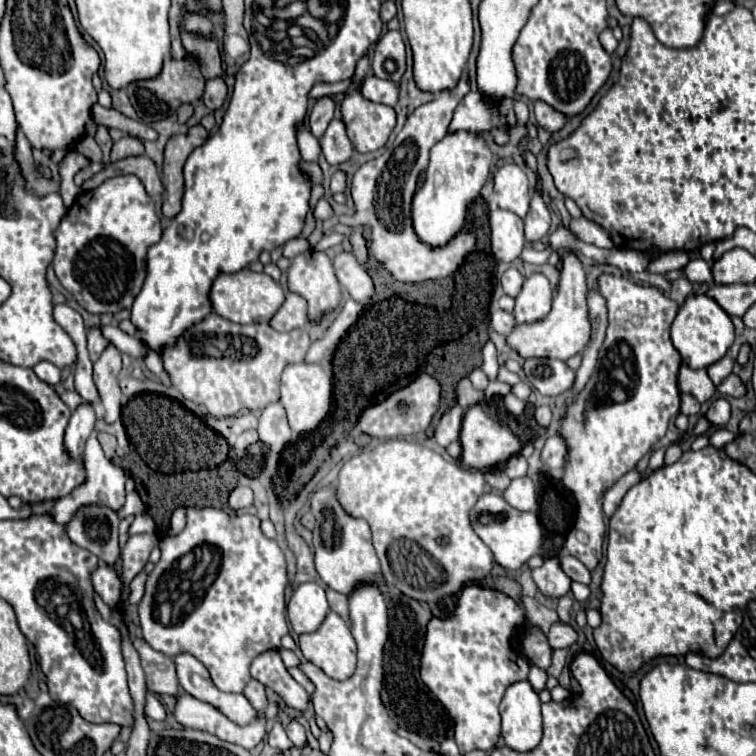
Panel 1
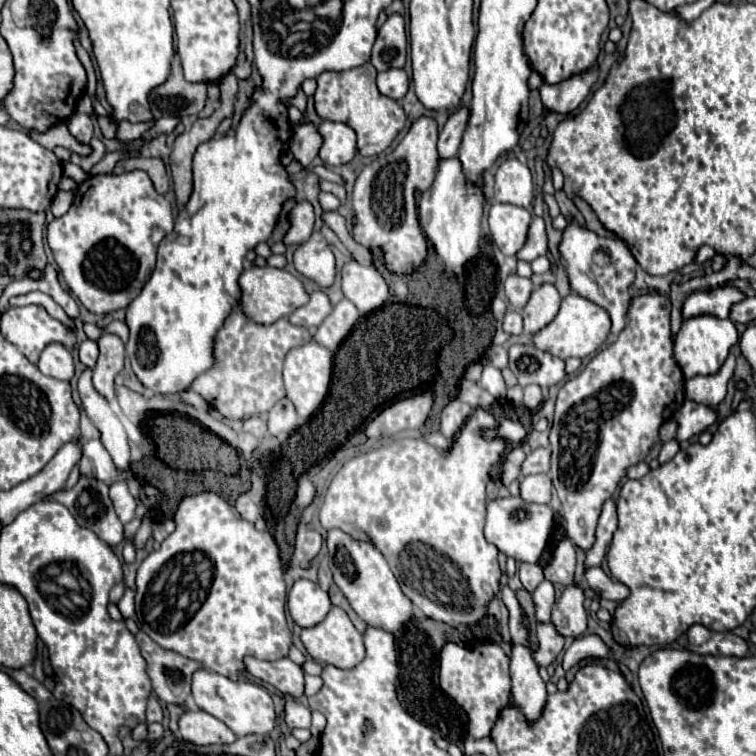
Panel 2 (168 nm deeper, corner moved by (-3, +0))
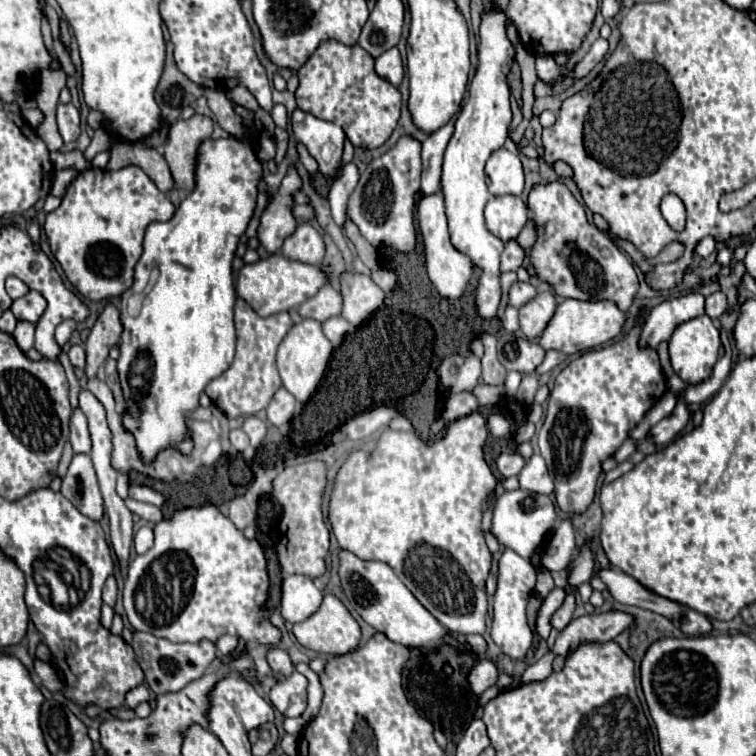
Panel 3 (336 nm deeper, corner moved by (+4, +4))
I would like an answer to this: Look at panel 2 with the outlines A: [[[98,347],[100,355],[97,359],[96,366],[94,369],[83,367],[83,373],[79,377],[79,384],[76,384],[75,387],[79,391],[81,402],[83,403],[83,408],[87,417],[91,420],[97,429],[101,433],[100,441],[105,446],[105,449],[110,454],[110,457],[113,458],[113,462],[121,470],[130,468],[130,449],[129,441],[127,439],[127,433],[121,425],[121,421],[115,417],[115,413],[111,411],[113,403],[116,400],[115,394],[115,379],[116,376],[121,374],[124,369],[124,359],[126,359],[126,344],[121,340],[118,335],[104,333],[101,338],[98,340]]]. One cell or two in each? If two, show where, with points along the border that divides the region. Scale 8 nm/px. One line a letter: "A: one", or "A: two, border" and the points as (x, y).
A: two, border (92, 370), (92, 385), (112, 403)

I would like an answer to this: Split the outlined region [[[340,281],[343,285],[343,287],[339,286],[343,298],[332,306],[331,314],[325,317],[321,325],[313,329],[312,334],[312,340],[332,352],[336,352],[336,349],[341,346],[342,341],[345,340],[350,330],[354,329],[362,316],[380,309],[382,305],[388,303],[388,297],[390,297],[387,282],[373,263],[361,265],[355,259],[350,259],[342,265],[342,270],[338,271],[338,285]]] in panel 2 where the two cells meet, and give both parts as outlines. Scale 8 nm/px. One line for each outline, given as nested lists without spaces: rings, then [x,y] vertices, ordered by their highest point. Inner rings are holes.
[[[350,259],[338,271],[338,285],[344,298],[352,301],[360,316],[365,316],[388,303],[390,291],[387,282],[374,264],[361,265]]]
[[[343,297],[332,306],[331,314],[325,317],[321,325],[313,329],[312,340],[329,351],[336,352],[360,318],[353,302]]]

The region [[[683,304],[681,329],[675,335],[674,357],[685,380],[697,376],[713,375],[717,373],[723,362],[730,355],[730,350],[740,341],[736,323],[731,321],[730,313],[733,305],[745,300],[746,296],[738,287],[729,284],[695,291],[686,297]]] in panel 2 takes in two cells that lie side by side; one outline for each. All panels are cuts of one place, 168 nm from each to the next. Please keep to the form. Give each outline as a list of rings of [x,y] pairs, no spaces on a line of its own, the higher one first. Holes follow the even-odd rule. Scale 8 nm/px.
[[[729,284],[707,289],[707,291],[695,291],[686,297],[683,304],[682,317],[695,317],[696,315],[709,314],[719,319],[730,318],[733,305],[745,300],[746,296],[738,287]]]
[[[701,314],[684,319],[681,329],[675,335],[674,357],[685,380],[697,376],[717,373],[723,362],[730,355],[730,350],[740,341],[736,323],[728,319],[719,319],[715,315]]]

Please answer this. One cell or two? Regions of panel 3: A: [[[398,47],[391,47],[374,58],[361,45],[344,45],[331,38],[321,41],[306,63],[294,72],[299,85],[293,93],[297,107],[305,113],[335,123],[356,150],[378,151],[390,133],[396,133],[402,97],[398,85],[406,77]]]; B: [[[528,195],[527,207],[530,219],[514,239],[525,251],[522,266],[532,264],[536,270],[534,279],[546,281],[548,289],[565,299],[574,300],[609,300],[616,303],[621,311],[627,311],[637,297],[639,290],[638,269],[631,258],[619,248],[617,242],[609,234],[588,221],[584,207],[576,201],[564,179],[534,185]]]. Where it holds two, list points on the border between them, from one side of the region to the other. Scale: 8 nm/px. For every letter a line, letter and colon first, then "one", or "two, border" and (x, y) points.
A: two, border (375, 58), (375, 71), (397, 88)
B: two, border (531, 218), (537, 234), (529, 253), (529, 261), (531, 263)

